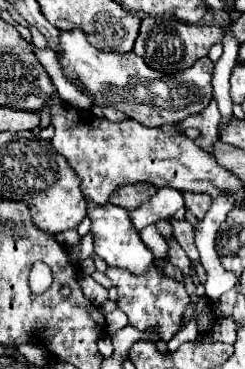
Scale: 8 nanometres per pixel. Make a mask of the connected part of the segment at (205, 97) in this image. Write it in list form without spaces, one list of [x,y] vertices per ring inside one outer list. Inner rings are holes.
[[[60,30],[56,56],[66,80],[74,84],[82,94],[90,96],[96,106],[112,106],[116,110],[122,110],[142,126],[158,128],[162,124],[182,122],[186,116],[202,112],[212,100],[214,62],[210,58],[198,60],[186,72],[162,74],[146,66],[146,62],[132,52],[118,54],[94,48],[86,40],[86,34],[82,34],[80,30]]]

